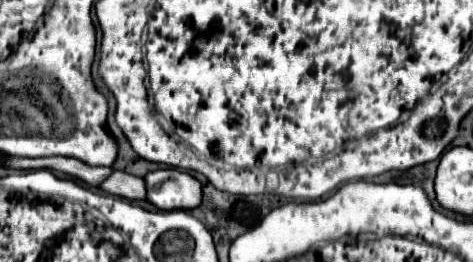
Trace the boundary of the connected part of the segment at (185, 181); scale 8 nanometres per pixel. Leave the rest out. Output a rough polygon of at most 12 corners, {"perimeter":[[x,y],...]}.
{"perimeter":[[178,169],[144,177],[158,209],[196,209],[202,185]]}

